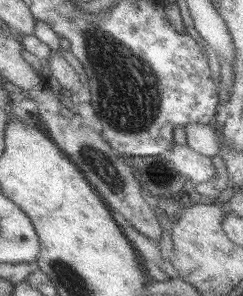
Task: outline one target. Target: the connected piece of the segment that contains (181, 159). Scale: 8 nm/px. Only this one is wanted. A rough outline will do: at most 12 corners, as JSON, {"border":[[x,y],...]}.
{"border":[[173,143],[167,157],[195,184],[216,175],[211,157]]}

